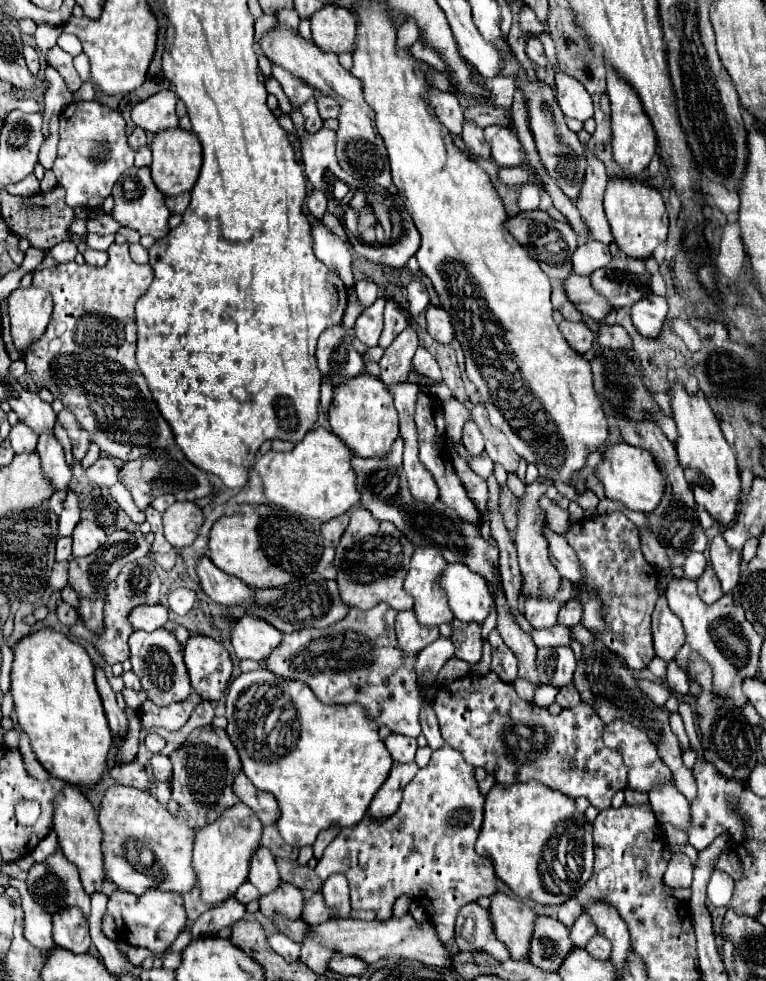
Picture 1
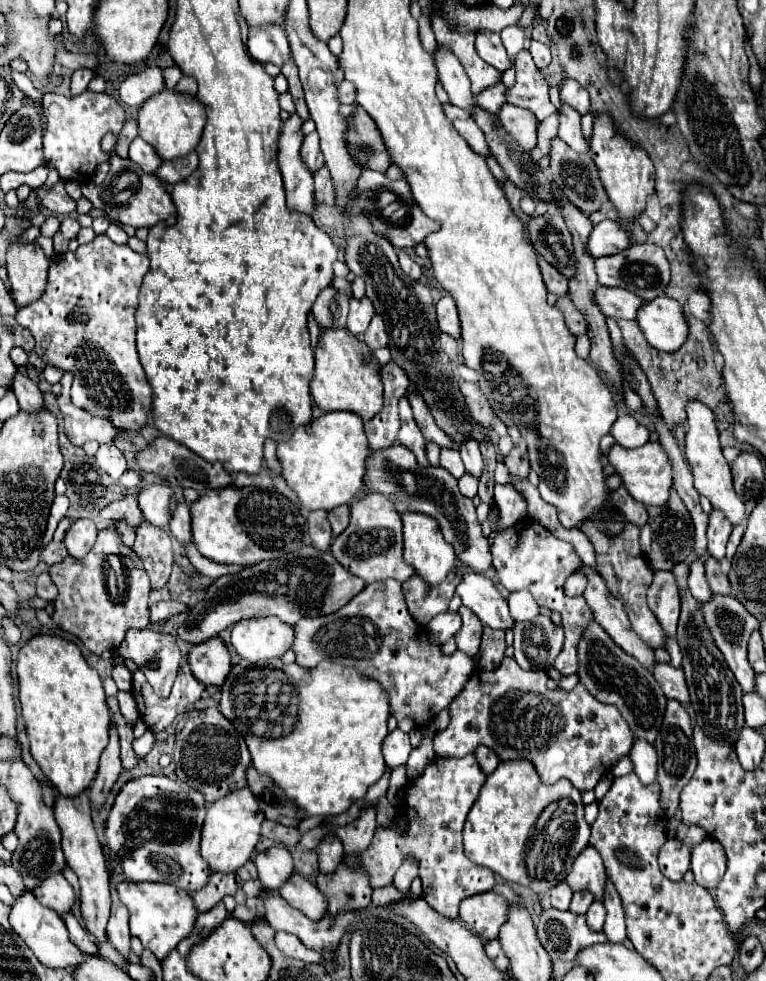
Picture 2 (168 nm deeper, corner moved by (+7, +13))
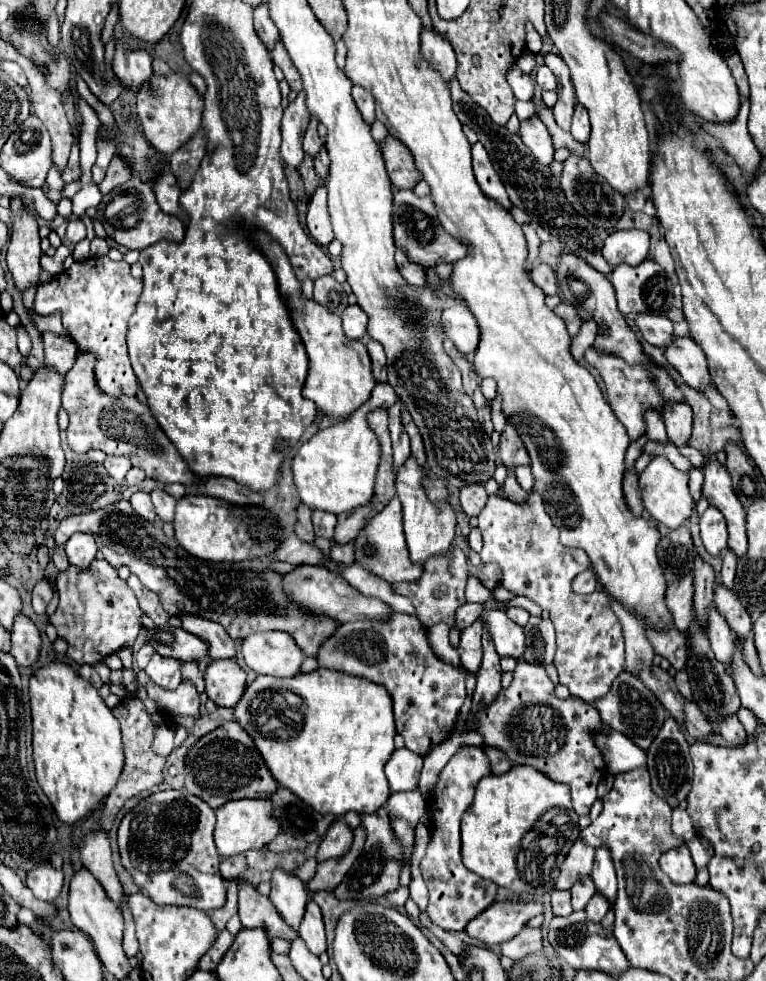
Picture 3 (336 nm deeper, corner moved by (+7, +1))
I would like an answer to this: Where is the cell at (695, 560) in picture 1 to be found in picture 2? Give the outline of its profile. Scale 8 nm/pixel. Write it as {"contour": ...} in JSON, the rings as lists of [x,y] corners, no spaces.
{"contour":[[[697,558],[697,560],[691,560],[691,572],[689,572],[689,590],[691,594],[697,598],[697,602],[709,602],[713,592],[707,584],[707,576],[705,576],[705,568],[703,568],[703,562]]]}

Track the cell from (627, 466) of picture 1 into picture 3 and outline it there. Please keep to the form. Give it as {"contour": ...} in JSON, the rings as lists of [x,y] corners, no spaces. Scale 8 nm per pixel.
{"contour":[[[655,456],[649,462],[649,466],[639,474],[639,492],[641,492],[641,500],[643,500],[645,510],[653,516],[653,520],[665,524],[667,528],[677,528],[691,516],[693,500],[689,494],[687,480],[689,480],[689,474],[679,472],[667,458]]]}

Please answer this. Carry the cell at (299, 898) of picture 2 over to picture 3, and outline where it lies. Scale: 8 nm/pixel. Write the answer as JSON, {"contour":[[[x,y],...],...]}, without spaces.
{"contour":[[[309,900],[307,908],[305,908],[305,918],[301,920],[299,926],[299,936],[305,940],[307,948],[313,954],[321,954],[325,952],[325,928],[323,928],[323,916],[321,916],[321,908],[317,902]]]}

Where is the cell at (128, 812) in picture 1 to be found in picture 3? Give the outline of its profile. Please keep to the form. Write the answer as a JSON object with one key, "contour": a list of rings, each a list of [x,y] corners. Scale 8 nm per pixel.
{"contour":[[[161,790],[143,798],[133,810],[129,810],[117,830],[117,846],[123,868],[131,874],[133,882],[155,904],[191,906],[197,910],[215,910],[225,904],[225,882],[219,874],[219,854],[213,842],[215,812],[201,798],[181,790]]]}

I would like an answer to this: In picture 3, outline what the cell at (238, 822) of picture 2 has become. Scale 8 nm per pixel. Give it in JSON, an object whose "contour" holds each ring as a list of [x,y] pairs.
{"contour":[[[237,800],[227,802],[215,810],[217,826],[215,826],[215,846],[219,856],[231,858],[235,854],[245,854],[251,848],[263,848],[279,834],[279,824],[271,816],[271,802],[269,800]]]}

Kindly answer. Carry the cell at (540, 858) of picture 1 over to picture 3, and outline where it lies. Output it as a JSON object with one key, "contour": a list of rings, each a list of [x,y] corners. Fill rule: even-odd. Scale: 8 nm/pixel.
{"contour":[[[513,766],[509,772],[501,776],[485,776],[477,784],[475,798],[461,820],[461,858],[471,872],[495,882],[497,886],[509,888],[517,894],[525,892],[531,896],[545,896],[555,890],[561,862],[579,838],[579,832],[579,816],[571,806],[569,786],[549,782],[547,776],[531,766]],[[529,832],[533,832],[533,844],[523,844]]]}

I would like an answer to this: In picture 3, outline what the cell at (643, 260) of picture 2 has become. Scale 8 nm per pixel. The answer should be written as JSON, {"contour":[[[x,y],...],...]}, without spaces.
{"contour":[[[647,258],[639,266],[629,266],[629,264],[615,266],[607,278],[609,278],[611,286],[615,288],[619,310],[623,314],[637,314],[637,312],[667,314],[667,310],[673,304],[673,282],[671,282],[669,274],[651,258]]]}

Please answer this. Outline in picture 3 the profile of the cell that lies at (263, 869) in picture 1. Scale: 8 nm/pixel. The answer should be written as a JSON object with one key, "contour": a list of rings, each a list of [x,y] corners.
{"contour":[[[275,866],[271,870],[271,896],[269,898],[273,906],[277,908],[277,912],[281,912],[283,920],[297,930],[305,912],[305,904],[309,900],[303,880],[297,878],[293,872],[281,866]]]}

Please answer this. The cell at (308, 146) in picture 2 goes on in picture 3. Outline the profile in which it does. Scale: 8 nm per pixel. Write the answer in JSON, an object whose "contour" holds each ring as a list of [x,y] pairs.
{"contour":[[[311,118],[311,124],[309,124],[307,132],[305,132],[303,148],[305,148],[305,152],[307,152],[311,158],[315,158],[315,154],[321,150],[321,146],[323,146],[323,140],[321,140],[319,134],[317,134],[317,120]]]}

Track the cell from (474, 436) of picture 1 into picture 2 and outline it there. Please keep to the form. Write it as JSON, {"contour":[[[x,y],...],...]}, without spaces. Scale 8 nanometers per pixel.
{"contour":[[[475,440],[463,442],[459,452],[461,452],[461,460],[465,464],[465,472],[471,474],[473,478],[479,478],[481,472],[483,472],[483,458],[481,458],[481,452],[479,452],[479,444]]]}

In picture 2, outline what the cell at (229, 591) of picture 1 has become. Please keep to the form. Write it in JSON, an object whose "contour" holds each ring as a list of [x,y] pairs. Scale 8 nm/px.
{"contour":[[[177,502],[171,520],[169,520],[169,530],[179,542],[189,542],[191,540],[191,514],[189,514],[189,504]]]}

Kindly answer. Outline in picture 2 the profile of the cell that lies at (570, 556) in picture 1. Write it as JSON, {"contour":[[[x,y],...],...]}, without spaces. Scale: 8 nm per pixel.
{"contour":[[[581,566],[581,570],[587,574],[589,584],[585,590],[585,600],[589,602],[597,622],[603,626],[603,630],[613,638],[613,642],[623,648],[629,656],[637,658],[645,668],[653,668],[657,664],[653,648],[647,646],[629,626],[629,618],[627,612],[623,608],[623,604],[609,592],[609,588],[605,586],[603,578],[593,572],[587,566]]]}

